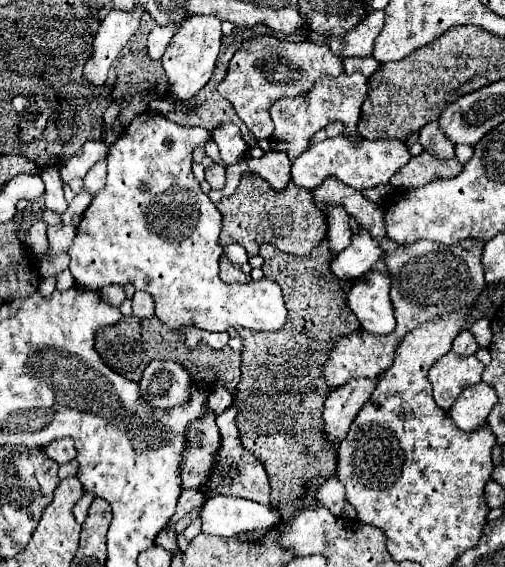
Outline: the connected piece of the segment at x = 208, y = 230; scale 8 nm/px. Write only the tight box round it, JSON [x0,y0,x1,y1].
[68,110,286,332]

